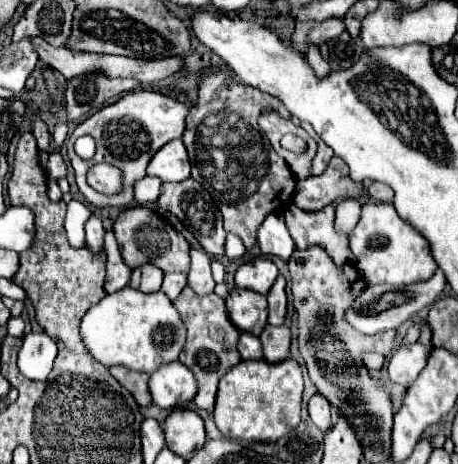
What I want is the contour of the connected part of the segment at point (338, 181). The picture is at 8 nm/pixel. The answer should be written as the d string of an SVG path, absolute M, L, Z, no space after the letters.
M333 157L321 175L297 183L295 205L305 211L315 211L343 199L359 199L361 195L363 185L349 177L349 169L339 157Z

